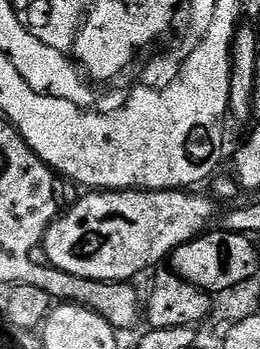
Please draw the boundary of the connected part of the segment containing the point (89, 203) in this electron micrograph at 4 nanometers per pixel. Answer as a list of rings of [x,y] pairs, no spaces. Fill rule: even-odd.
[[[105,189],[103,191],[88,191],[83,195],[85,197],[82,198],[68,214],[65,212],[63,215],[57,216],[56,220],[52,222],[51,227],[46,231],[42,244],[49,256],[49,266],[51,266],[51,268],[60,269],[64,273],[81,277],[87,281],[131,282],[133,279],[136,279],[132,277],[138,276],[139,273],[146,272],[151,265],[156,265],[159,261],[167,262],[169,258],[171,258],[172,252],[174,252],[179,245],[184,245],[188,241],[193,241],[194,238],[201,236],[201,234],[209,228],[208,220],[210,220],[212,216],[214,216],[213,218],[217,216],[217,202],[213,200],[211,196],[205,195],[205,197],[203,197],[200,191],[185,191],[183,189]]]

